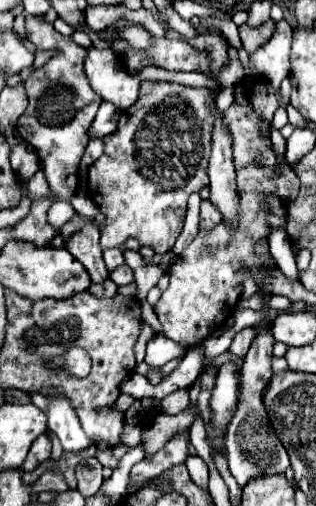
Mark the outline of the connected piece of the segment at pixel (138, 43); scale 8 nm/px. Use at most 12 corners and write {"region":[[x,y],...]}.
{"region":[[137,26],[120,31],[117,36],[136,49],[152,45],[150,33]]}

